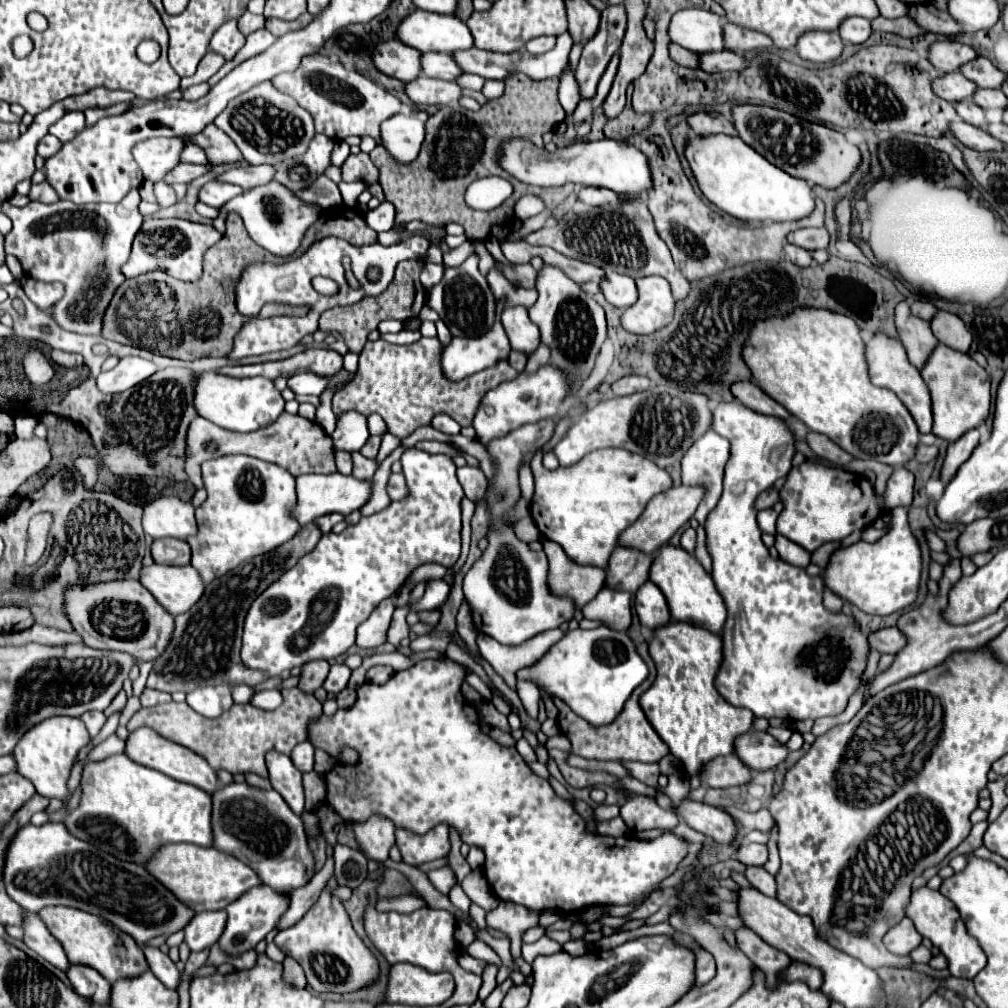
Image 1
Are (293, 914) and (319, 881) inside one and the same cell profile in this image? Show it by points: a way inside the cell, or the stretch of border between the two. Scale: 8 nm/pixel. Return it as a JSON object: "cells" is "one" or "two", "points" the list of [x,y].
{"cells":"one","points":[[304,898]]}

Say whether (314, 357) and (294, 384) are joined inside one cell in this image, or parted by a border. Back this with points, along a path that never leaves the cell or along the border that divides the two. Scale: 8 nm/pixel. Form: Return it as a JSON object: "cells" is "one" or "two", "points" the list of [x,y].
{"cells":"two","points":[[288,379],[291,376],[294,376],[295,374],[300,374],[303,372],[314,372],[321,376],[334,376]]}

